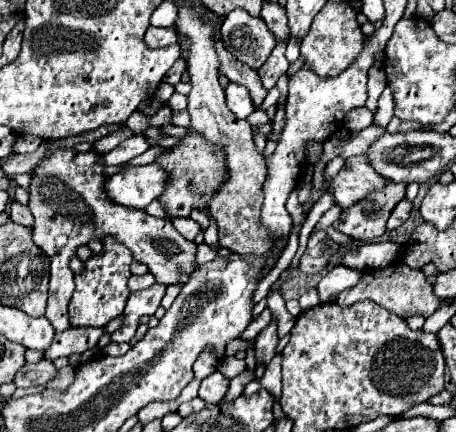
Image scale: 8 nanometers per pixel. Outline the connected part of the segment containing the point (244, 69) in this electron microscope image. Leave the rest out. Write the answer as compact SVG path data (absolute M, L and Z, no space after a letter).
M214 36L214 42L216 42L216 52L218 52L218 58L220 58L220 74L228 76L230 82L238 82L242 86L248 88L248 92L252 94L252 104L254 108L260 108L264 98L266 98L266 90L260 82L260 76L256 70L252 70L250 66L244 66L242 62L238 62L232 54L226 52L220 36Z

